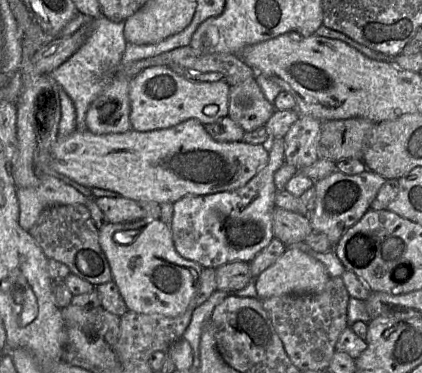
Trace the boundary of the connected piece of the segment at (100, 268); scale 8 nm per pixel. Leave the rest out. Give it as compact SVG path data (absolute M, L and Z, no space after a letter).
M55 205L44 209L28 230L48 259L65 264L70 273L97 286L113 280L108 260L99 243L99 230L86 205Z

